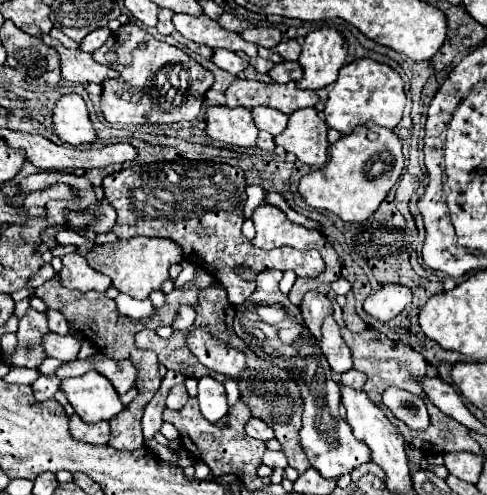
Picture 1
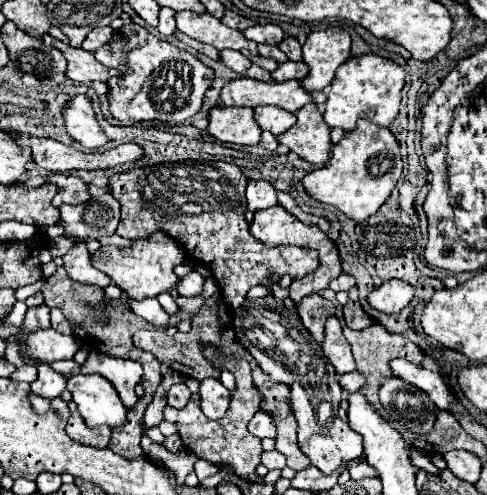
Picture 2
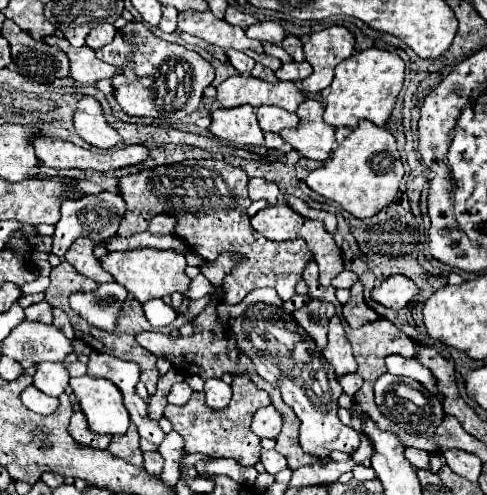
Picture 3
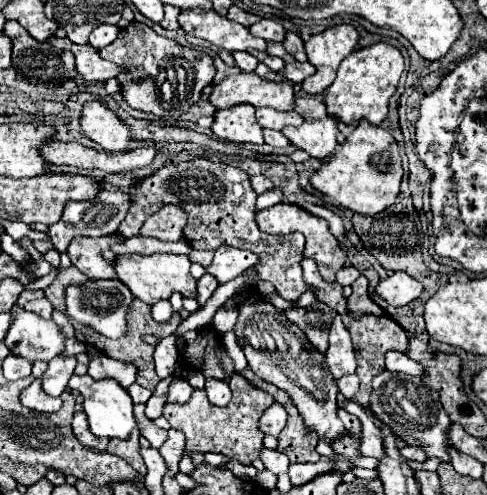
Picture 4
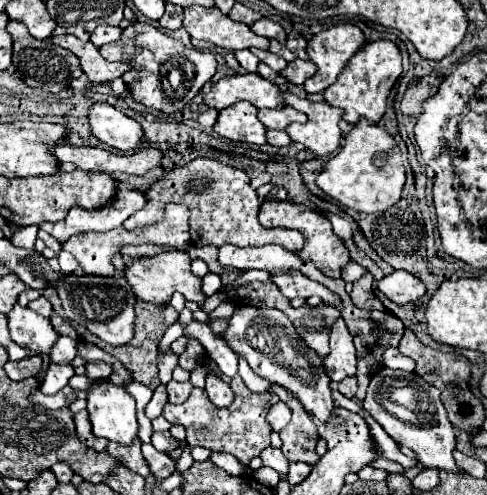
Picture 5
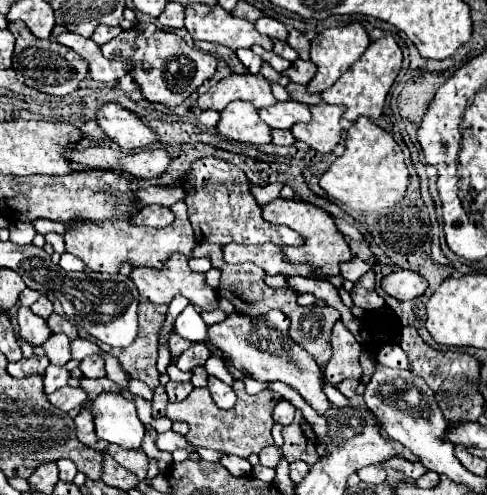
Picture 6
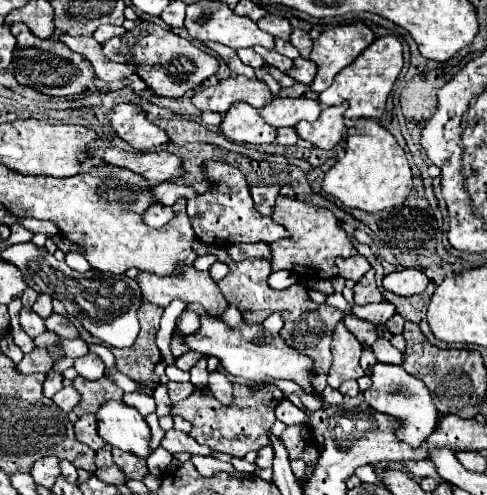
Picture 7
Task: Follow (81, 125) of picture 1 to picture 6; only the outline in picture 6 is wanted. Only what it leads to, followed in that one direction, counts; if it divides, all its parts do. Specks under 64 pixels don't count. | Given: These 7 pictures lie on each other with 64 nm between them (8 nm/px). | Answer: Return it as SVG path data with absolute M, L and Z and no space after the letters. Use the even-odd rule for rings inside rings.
M112 102L98 110L98 126L124 150L142 150L160 142L160 136L146 126L136 112Z

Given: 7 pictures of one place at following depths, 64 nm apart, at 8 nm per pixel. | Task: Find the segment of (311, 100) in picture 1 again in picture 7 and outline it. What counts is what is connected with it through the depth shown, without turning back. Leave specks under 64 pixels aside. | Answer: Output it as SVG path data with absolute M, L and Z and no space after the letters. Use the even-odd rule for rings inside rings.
M230 76L220 80L216 86L202 88L194 94L192 102L198 110L220 112L226 114L234 102L246 102L254 108L262 108L272 100L272 92L262 80L250 80L246 76Z

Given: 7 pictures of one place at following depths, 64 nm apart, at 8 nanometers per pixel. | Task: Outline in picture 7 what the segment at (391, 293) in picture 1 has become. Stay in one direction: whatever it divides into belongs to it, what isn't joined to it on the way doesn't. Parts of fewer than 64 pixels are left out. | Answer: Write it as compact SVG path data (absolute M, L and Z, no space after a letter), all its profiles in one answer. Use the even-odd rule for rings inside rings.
M406 268L406 270L396 270L388 276L384 276L382 286L394 294L400 296L414 296L414 294L422 294L426 290L426 286L430 284L428 276L418 270L418 268Z

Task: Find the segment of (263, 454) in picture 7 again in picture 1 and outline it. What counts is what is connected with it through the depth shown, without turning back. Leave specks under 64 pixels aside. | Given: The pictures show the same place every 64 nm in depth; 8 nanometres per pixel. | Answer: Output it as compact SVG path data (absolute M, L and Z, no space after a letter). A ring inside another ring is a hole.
M266 450L264 452L264 464L270 466L270 468L286 468L286 456L282 452L270 452Z

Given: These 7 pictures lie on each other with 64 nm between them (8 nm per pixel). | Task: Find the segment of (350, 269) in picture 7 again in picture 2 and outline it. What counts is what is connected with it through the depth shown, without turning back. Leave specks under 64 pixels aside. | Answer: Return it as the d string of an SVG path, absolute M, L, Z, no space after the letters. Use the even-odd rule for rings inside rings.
M340 274L338 278L334 278L334 280L330 282L330 288L332 288L334 292L340 292L340 290L348 292L354 284L356 284L356 278L354 278L354 276L350 276L350 274Z

